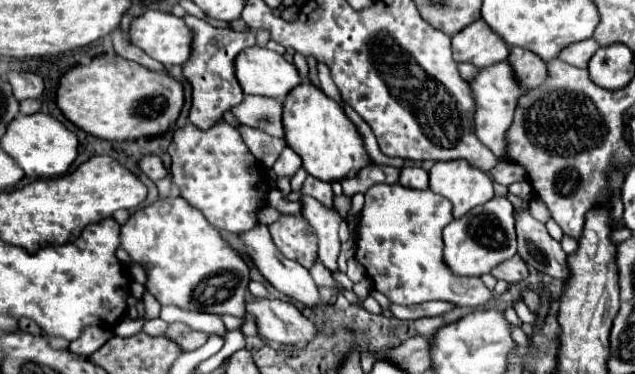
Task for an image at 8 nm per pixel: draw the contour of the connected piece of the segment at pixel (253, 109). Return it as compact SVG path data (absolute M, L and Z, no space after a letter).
M245 96L235 110L231 110L241 124L259 128L271 136L283 138L281 102L263 96Z

